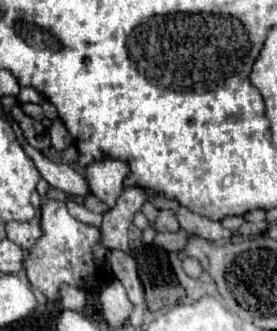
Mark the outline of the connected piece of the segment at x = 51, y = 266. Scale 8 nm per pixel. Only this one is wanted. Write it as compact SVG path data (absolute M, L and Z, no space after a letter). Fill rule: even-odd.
M49 200L41 208L41 228L45 234L29 250L29 256L25 256L29 282L37 286L49 300L59 300L57 292L61 284L81 286L81 288L93 286L99 270L91 250L93 250L93 244L99 242L99 236L101 236L99 230L71 218L65 208L65 202L55 202L55 200Z

